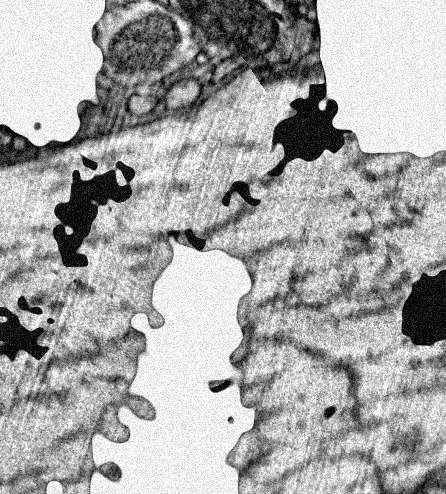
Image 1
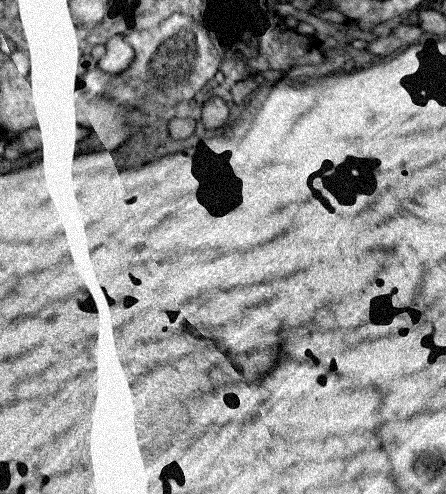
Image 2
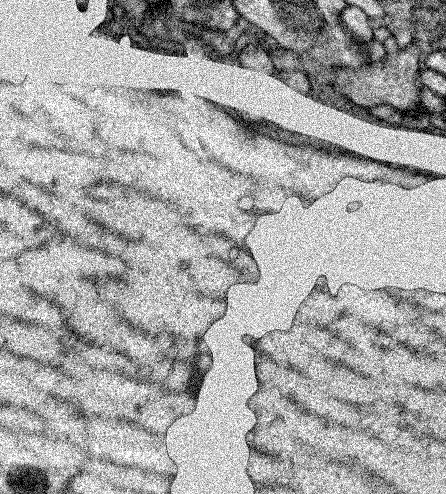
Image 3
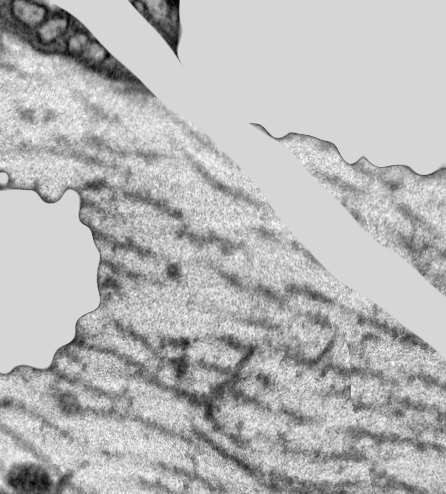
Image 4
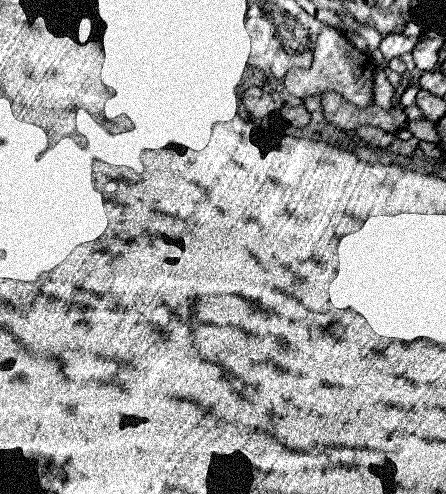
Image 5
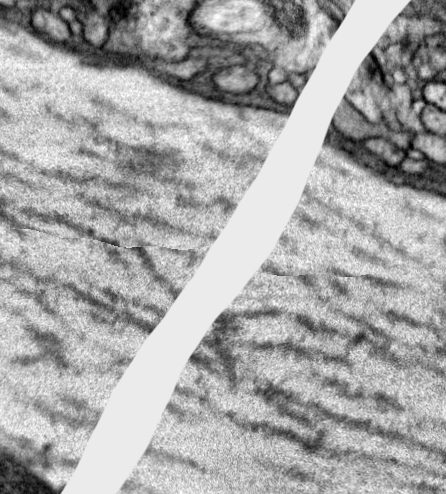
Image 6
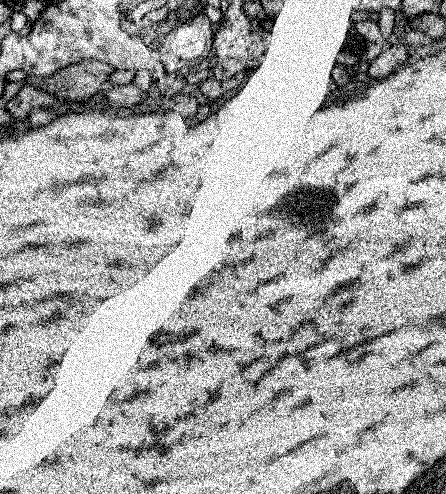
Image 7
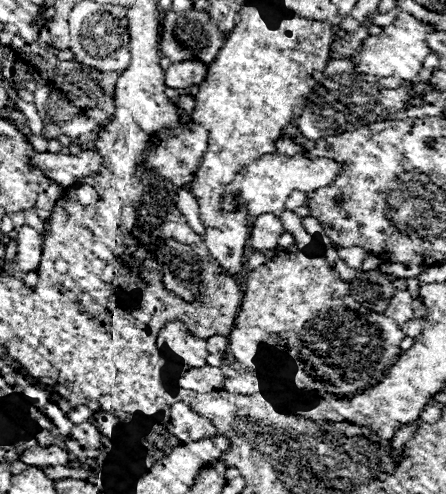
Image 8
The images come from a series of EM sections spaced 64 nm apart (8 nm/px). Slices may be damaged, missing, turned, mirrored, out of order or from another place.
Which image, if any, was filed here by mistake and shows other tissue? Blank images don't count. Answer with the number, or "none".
8

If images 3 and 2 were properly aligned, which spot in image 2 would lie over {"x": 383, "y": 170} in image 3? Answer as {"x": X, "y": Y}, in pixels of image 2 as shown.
{"x": 36, "y": 168}

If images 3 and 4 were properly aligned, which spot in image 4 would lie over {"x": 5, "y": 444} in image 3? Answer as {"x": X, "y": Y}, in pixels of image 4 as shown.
{"x": 6, "y": 442}

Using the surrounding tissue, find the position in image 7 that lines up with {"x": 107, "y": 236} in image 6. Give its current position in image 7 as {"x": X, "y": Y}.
{"x": 345, "y": 276}

